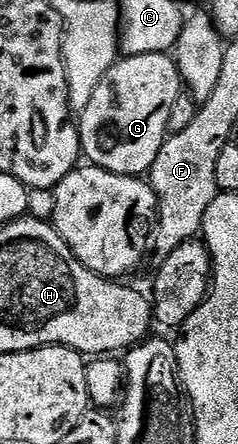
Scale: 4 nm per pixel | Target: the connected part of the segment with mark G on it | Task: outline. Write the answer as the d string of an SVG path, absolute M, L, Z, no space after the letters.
M165 52L146 53L119 59L108 69L105 78L96 86L92 102L81 109L82 120L77 121L78 133L82 139L82 155L95 168L103 168L121 176L141 177L149 173L156 162L162 144L170 132L168 118L172 114L172 102L183 95L184 85L173 55Z

